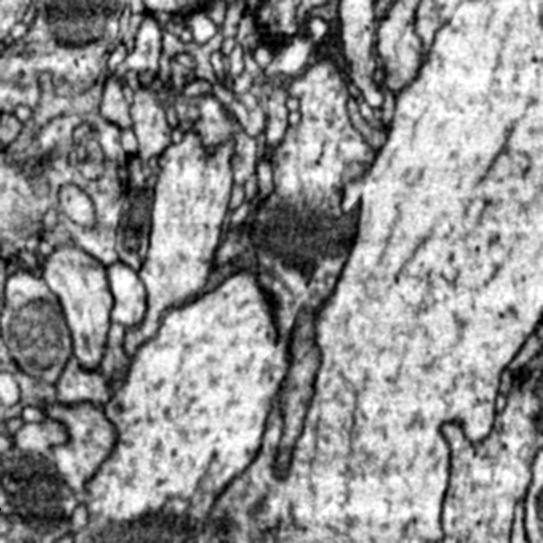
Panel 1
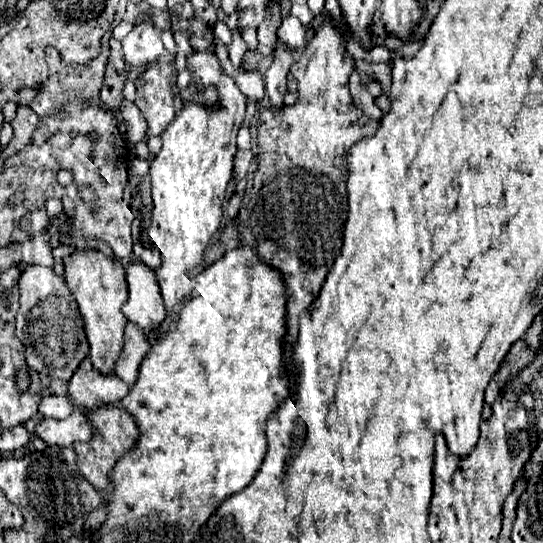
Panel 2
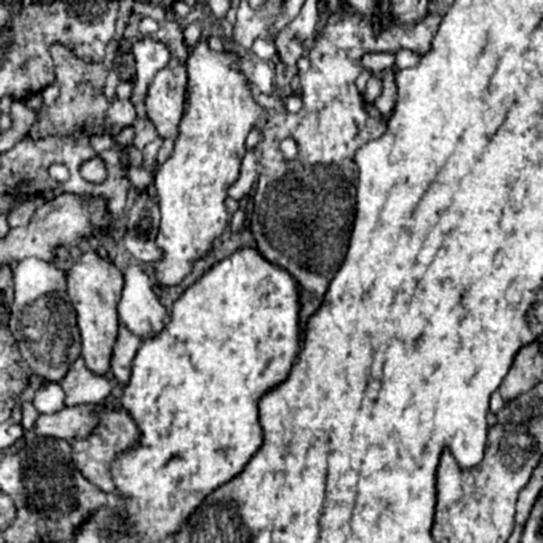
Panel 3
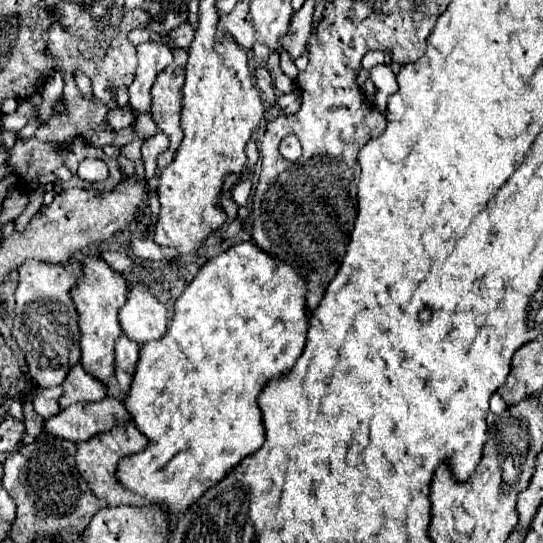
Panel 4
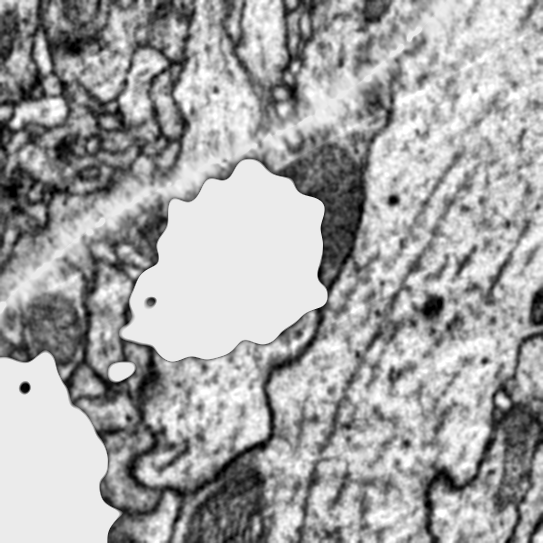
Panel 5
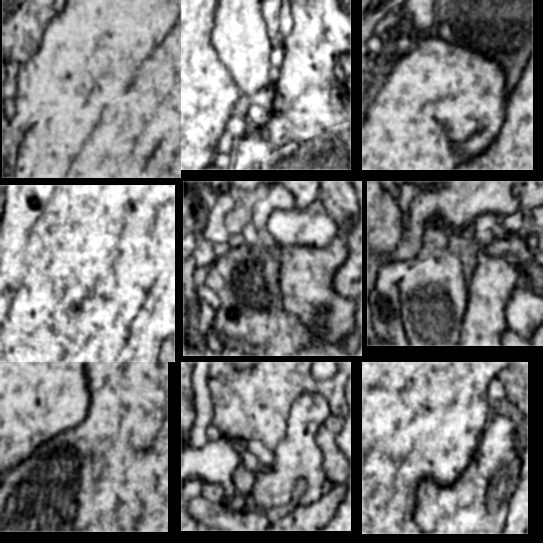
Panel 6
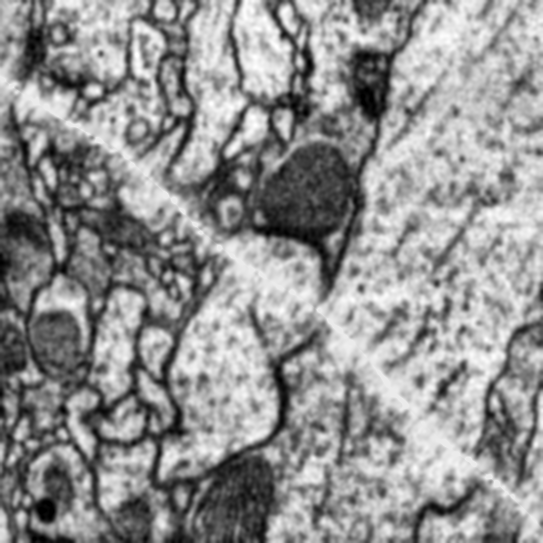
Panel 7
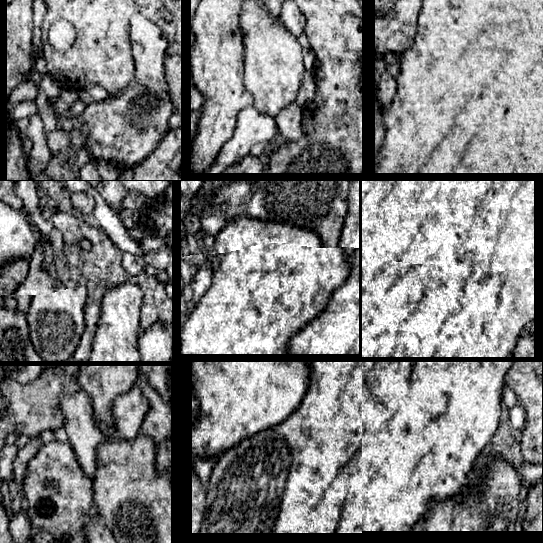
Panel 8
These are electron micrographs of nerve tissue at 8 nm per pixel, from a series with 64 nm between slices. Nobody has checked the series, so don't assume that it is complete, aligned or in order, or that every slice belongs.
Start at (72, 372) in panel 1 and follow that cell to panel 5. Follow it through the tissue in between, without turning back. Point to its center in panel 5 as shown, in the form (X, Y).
(85, 383)

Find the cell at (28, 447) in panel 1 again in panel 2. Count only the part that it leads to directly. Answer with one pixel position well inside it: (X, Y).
(76, 429)

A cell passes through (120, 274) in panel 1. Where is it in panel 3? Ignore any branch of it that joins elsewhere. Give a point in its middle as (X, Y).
(140, 310)

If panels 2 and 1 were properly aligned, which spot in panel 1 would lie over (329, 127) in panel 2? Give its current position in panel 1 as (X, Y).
(329, 147)

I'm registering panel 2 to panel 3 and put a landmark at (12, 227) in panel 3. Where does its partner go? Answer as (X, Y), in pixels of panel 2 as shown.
(19, 234)

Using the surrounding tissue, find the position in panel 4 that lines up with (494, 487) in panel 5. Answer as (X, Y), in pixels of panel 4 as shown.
(489, 491)

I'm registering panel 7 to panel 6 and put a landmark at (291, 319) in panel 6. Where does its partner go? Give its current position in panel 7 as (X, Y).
(101, 515)

